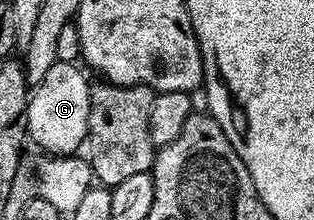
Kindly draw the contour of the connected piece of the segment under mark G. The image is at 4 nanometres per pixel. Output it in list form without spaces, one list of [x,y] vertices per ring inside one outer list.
[[[57,62],[46,72],[44,81],[33,89],[28,101],[27,126],[29,139],[52,156],[70,156],[83,147],[88,134],[89,79],[73,62]]]

